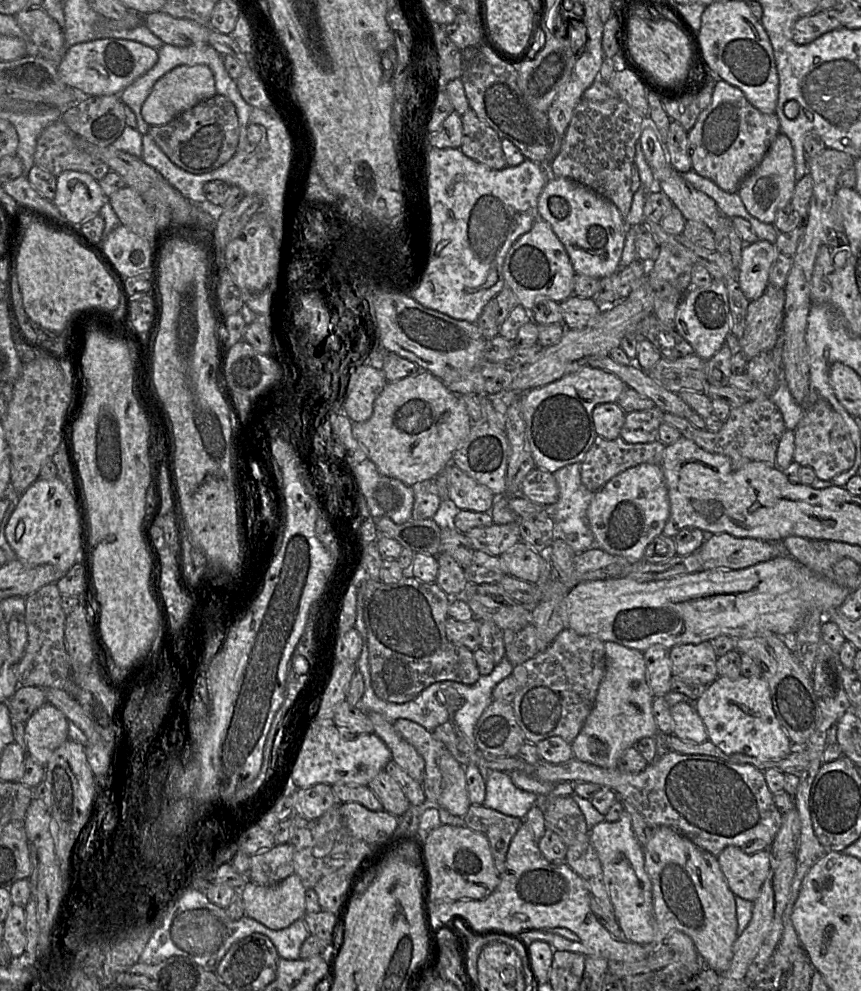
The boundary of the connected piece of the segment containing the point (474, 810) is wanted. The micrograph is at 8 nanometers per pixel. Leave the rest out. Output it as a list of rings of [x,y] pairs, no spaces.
[[[471,804],[463,821],[464,826],[487,837],[495,868],[499,874],[503,874],[509,845],[523,819],[504,815],[483,805]]]

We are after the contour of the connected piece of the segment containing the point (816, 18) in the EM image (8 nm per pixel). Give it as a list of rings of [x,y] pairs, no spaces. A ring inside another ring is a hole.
[[[836,9],[816,10],[810,15],[800,16],[792,30],[792,39],[798,45],[813,42],[821,35],[842,28]]]

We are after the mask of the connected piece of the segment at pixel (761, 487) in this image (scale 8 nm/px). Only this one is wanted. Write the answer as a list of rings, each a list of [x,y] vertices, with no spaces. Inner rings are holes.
[[[680,437],[666,445],[661,461],[669,499],[669,518],[662,535],[675,537],[685,528],[697,528],[713,535],[726,533],[737,538],[753,538],[766,542],[765,525],[760,525],[769,507],[783,507],[786,499],[826,497],[835,492],[829,488],[814,489],[803,485],[802,490],[793,490],[782,470],[765,462],[752,461],[733,470],[729,457],[703,450],[697,444]]]

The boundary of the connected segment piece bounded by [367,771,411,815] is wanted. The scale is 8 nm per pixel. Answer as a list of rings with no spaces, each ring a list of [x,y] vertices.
[[[385,771],[374,777],[367,786],[380,800],[386,812],[402,815],[411,806],[400,785]]]

